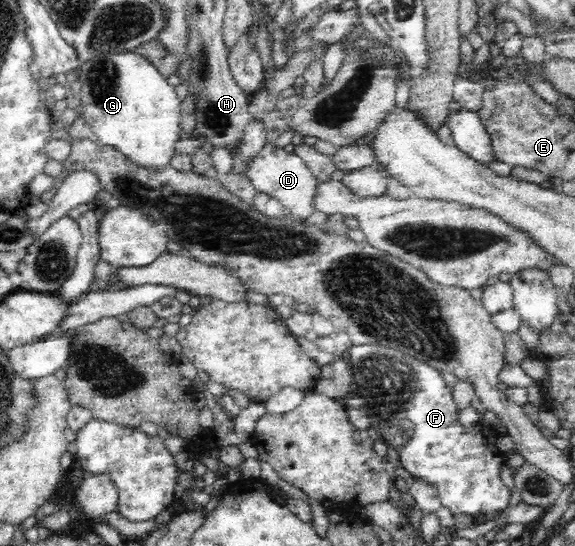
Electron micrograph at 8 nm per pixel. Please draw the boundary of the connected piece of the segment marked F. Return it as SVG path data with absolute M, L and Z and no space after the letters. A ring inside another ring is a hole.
M366 344L366 345L354 345L349 348L349 353L350 353L350 364L352 364L352 369L353 369L353 381L356 383L356 391L352 394L353 396L362 396L362 398L365 399L365 404L362 405L361 408L358 409L363 409L366 414L370 417L371 423L374 428L380 421L390 421L393 419L400 419L400 418L407 418L410 419L414 424L415 424L415 430L413 436L409 439L408 442L406 442L401 448L399 448L399 454L400 454L400 462L402 464L402 467L414 477L416 481L421 481L422 483L427 483L430 487L433 487L436 490L438 499L441 501L442 507L445 507L450 511L450 513L453 513L454 515L458 515L458 513L466 513L466 515L471 515L471 516L480 516L481 514L484 513L500 513L503 512L506 507L509 505L509 500L511 498L511 492L510 489L506 486L504 482L502 482L502 476L500 476L500 469L504 467L504 463L506 462L506 453L502 452L502 450L497 446L497 439L499 438L500 434L498 433L496 427L486 427L486 426L481 426L481 427L471 427L471 428L465 428L460 424L460 421L458 420L458 404L456 404L456 401L454 401L454 396L453 396L453 387L450 387L450 385L446 385L446 381L442 379L442 371L440 371L437 367L432 366L432 364L424 362L424 360L416 358L416 356L411 356L411 355L406 355L406 352L402 352L400 350L391 348L391 347L386 347L386 346L379 346L379 345L374 345L374 344Z

